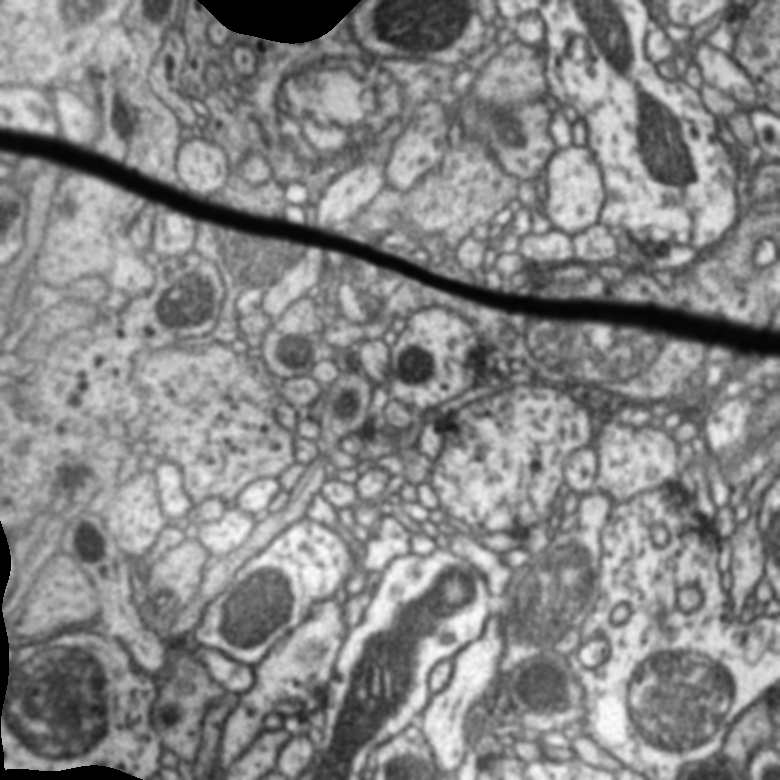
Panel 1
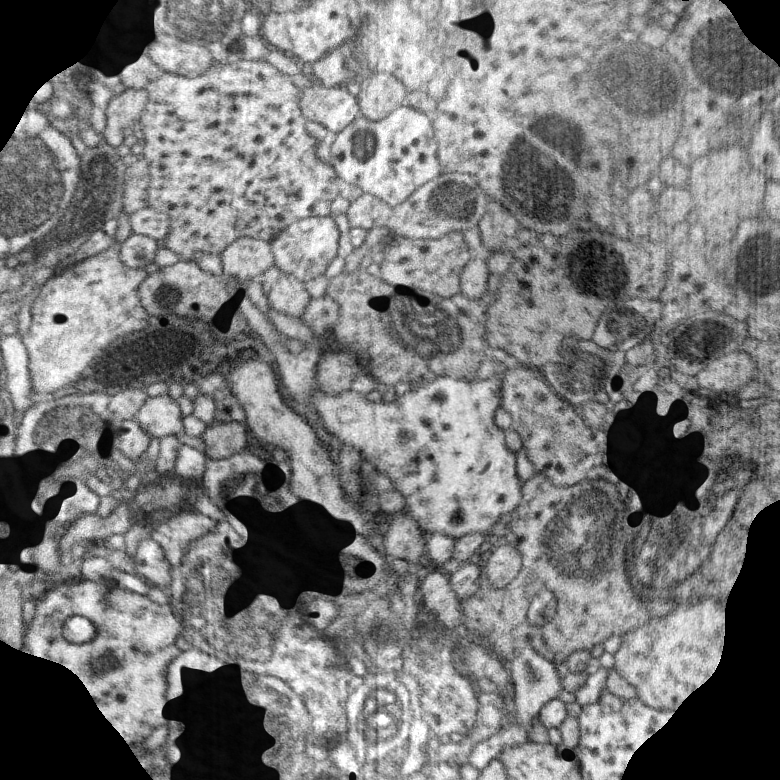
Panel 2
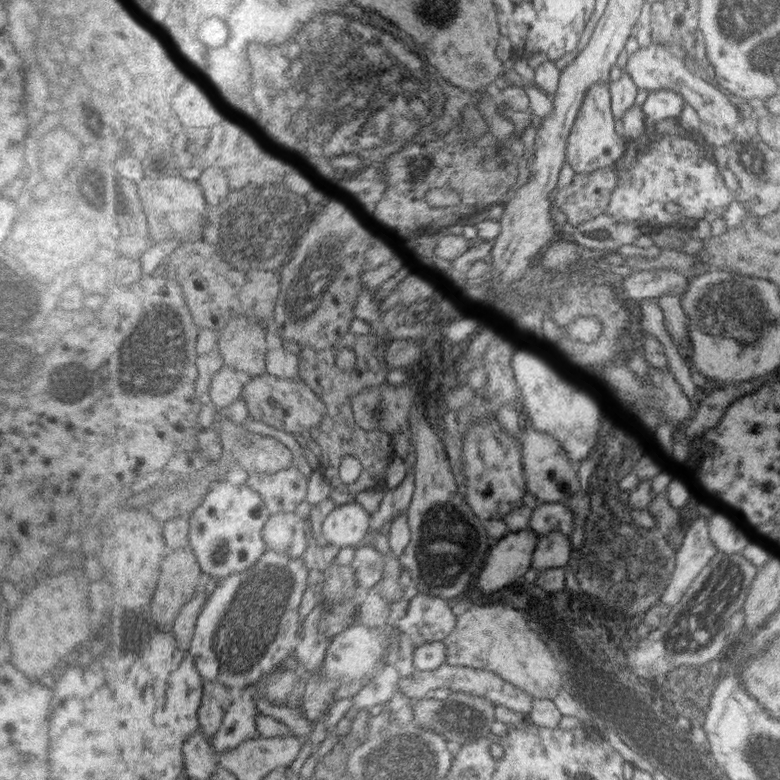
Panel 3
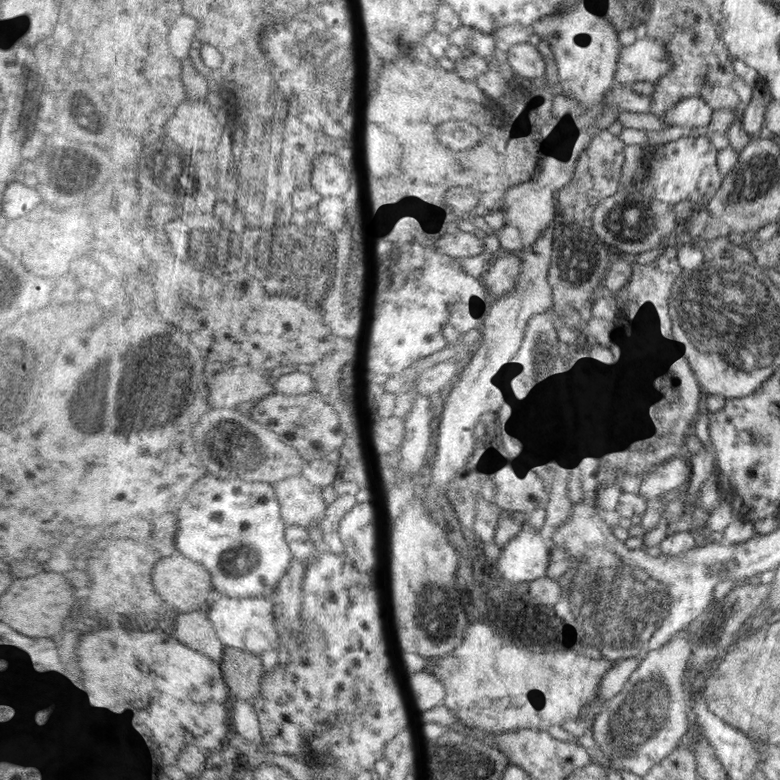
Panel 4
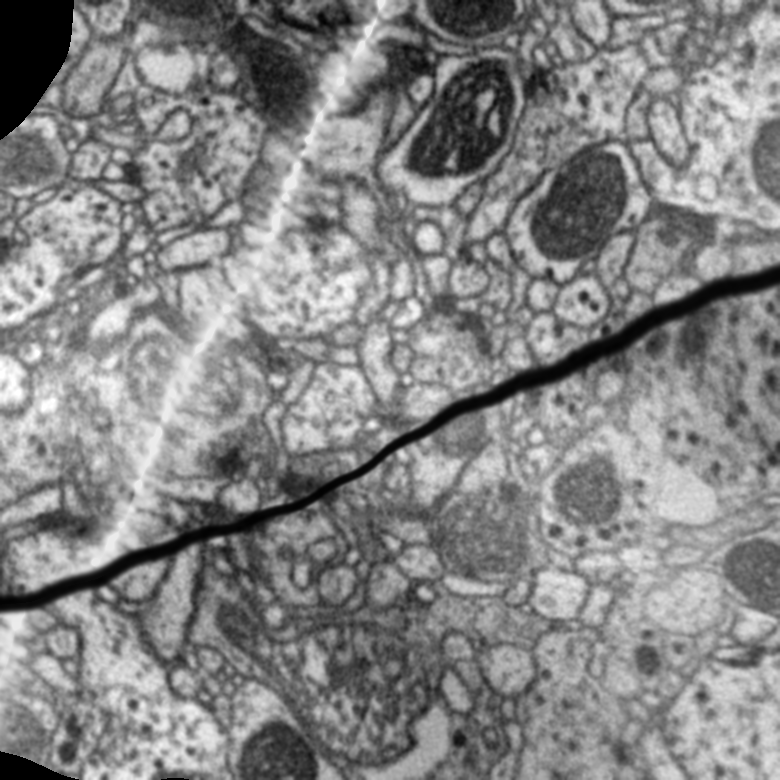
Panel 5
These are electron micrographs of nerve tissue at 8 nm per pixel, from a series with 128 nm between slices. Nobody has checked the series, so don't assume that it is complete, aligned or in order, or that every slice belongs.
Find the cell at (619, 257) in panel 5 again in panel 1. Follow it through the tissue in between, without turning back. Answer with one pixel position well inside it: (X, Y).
(226, 536)

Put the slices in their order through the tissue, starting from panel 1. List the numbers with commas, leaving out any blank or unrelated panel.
1, 5, 3, 4, 2

